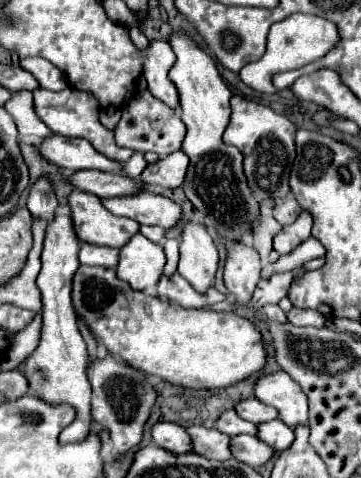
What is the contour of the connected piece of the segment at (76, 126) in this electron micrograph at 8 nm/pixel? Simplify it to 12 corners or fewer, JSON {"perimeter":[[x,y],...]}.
{"perimeter":[[33,90],[37,116],[53,134],[85,138],[121,164],[91,92]]}

